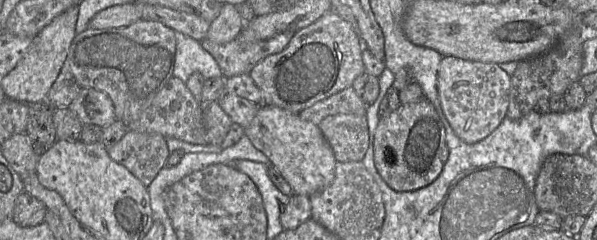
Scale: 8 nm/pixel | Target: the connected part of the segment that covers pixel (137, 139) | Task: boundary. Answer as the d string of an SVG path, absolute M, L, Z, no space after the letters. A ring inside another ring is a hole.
M128 130L116 144L107 147L107 153L146 188L165 166L170 154L162 135L134 130Z

